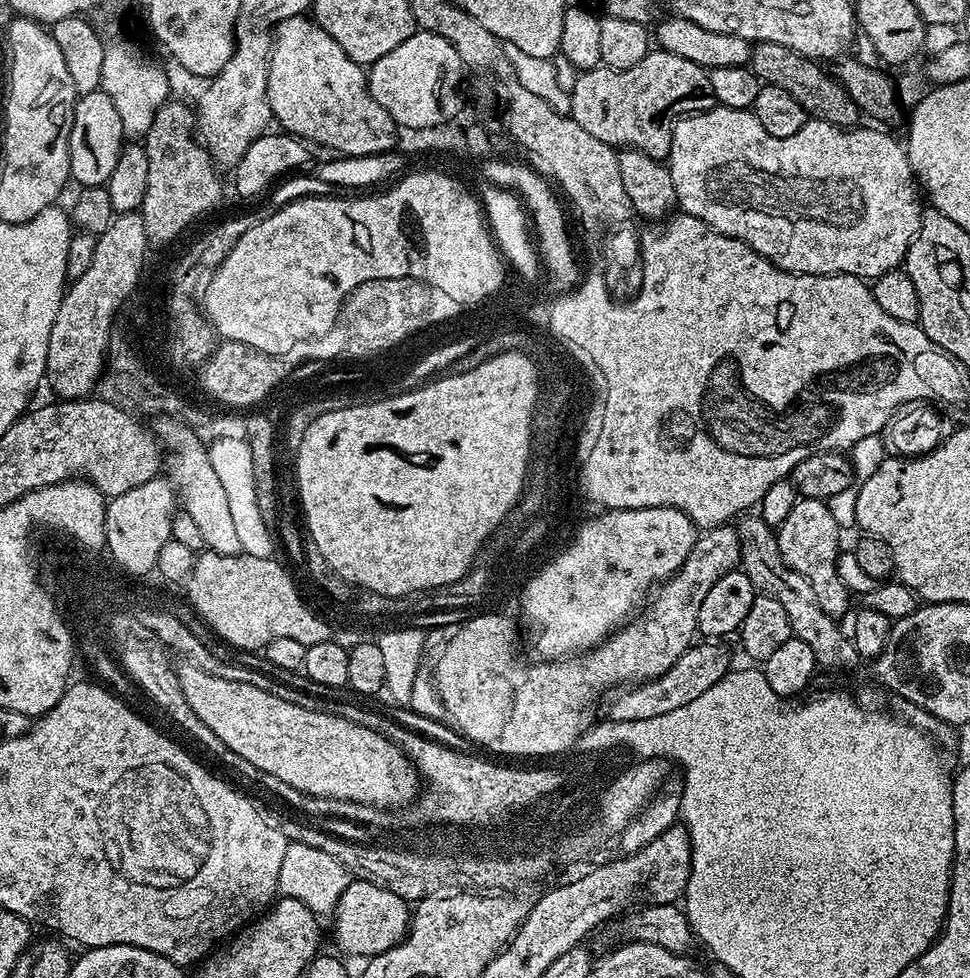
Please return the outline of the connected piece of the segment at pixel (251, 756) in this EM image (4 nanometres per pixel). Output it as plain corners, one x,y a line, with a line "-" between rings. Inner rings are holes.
181,663
178,668
182,694
190,709
217,735
234,754
240,756
245,765
257,768
265,777
273,776
287,786
304,791
310,796
327,799
349,800
352,804
367,804
370,807
396,810
408,806
417,799
422,777
411,758
378,730
346,722
330,714
318,714
314,710
302,710
294,702
282,702
266,690
254,686
242,686
242,682
229,682
226,678
214,678
198,666

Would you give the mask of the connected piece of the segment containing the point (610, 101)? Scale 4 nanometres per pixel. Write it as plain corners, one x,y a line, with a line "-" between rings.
650,50
638,66
614,70
597,66
581,71
571,95
571,113
574,122
582,126
593,138
599,138
617,150
633,148
655,160
664,160
672,145
672,125
685,114
705,112
717,107
714,86
710,86
709,69
690,62
673,52

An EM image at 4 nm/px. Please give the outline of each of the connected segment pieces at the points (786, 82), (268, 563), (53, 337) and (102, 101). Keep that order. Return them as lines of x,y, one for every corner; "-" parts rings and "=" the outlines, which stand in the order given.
756,42
752,44
752,73
759,78
761,85
778,86
786,94
798,98
798,106
813,120
830,122
839,128
854,128
861,123
862,113
856,103
846,94
831,71
823,72
817,61
803,56
790,46
778,46
778,42
=
204,550
193,559
186,587
187,603
204,620
217,641
223,641
232,650
238,648
245,653
255,653
274,642
274,638
294,638
306,645
317,644
326,642
333,635
331,626
318,613
308,609
309,601
301,595
293,573
287,567
284,569
276,558
247,554
227,556
=
139,211
113,215
106,231
96,236
94,262
90,262
82,278
73,280
67,285
62,302
58,306
58,314
54,318
54,326
50,330
50,342
46,350
46,381
60,400
85,399
91,393
88,391
91,388
93,391
99,385
109,357
111,328
115,314
124,300
137,291
140,275
144,272
144,255
148,251
150,251
148,235
144,230
144,219
140,217
=
102,90
83,93
72,109
72,122
68,125
71,179
75,183
77,180
84,188
107,185
110,174
114,174
114,165
118,162
125,143
122,118
118,118
118,110
112,99

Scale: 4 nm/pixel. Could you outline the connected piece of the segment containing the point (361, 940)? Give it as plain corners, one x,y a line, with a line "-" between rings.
353,879
338,898
334,909
335,916
336,944
341,948
339,951
367,958
390,950
399,940
407,936
410,927
410,904
382,886

